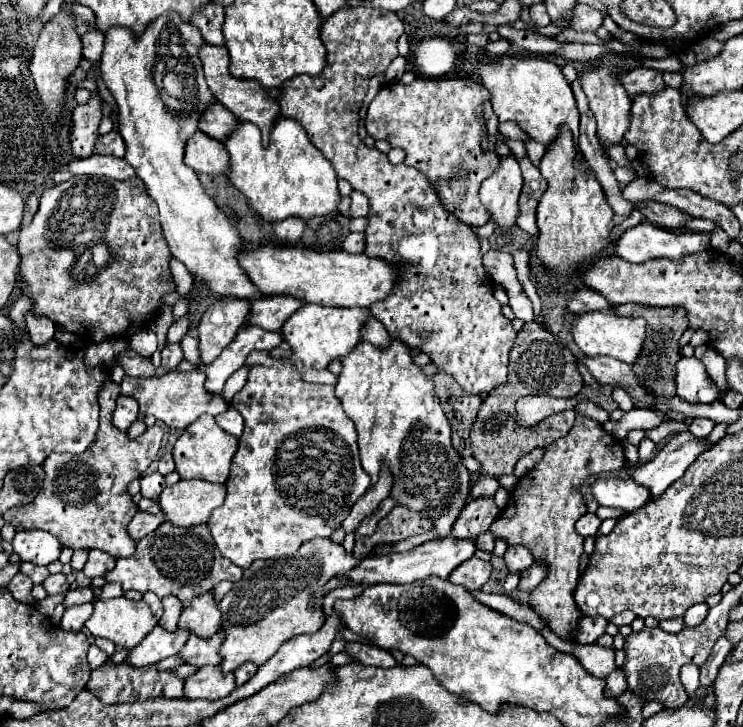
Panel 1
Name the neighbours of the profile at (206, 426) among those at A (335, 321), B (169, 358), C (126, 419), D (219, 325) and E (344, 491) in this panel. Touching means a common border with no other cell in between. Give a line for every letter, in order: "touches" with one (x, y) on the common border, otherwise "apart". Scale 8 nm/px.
A: apart
B: apart
C: apart
D: apart
E: touches (231, 460)

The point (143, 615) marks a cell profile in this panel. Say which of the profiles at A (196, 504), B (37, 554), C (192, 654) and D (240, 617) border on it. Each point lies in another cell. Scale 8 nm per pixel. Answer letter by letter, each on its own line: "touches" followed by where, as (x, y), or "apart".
A: apart
B: apart
C: apart
D: apart

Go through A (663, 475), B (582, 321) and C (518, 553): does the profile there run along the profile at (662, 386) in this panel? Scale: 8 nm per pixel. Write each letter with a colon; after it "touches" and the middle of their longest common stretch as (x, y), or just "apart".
A: apart
B: touches (645, 330)
C: apart

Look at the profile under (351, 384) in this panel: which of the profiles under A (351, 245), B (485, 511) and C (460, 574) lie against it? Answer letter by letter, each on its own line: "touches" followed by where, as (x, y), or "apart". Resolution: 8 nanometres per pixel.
A: apart
B: touches (458, 515)
C: apart

